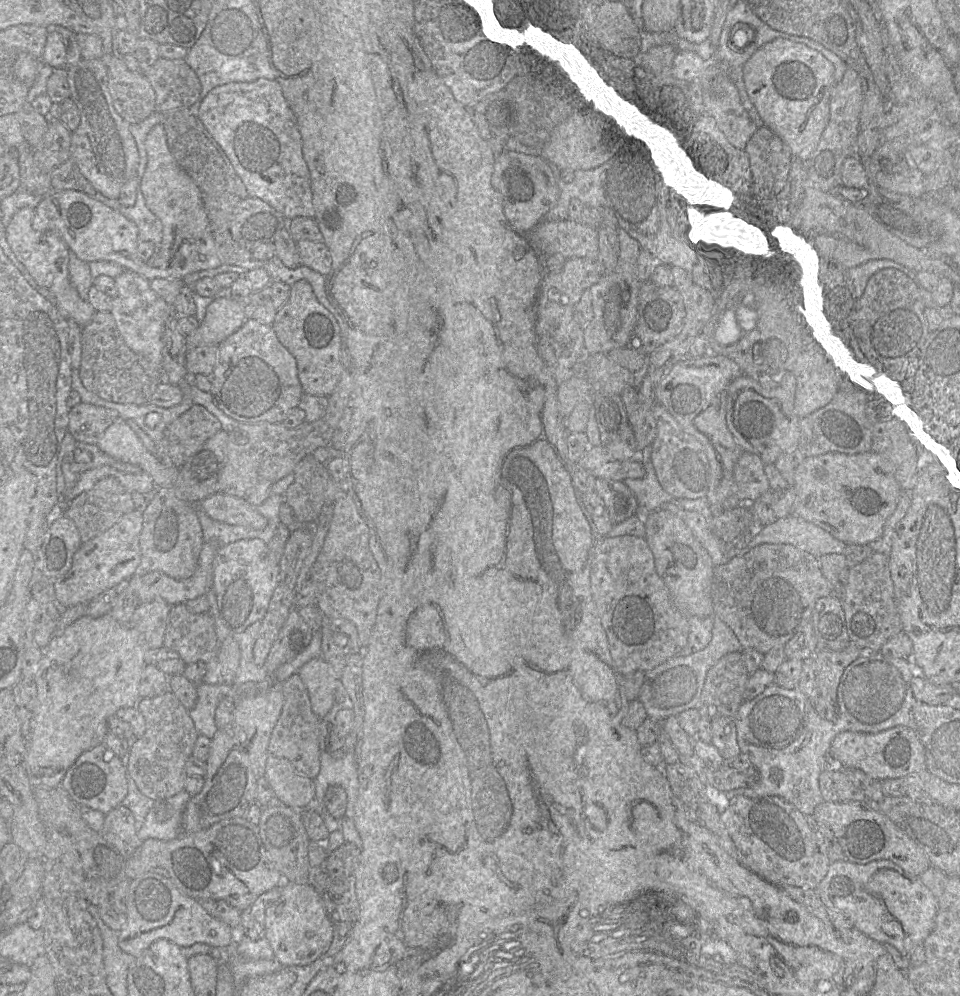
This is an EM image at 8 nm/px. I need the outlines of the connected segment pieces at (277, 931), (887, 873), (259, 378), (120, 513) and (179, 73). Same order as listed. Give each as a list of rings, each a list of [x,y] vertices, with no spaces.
[[[282,881],[280,897],[267,908],[264,919],[264,937],[273,950],[274,959],[284,967],[311,964],[324,955],[332,934],[331,920],[313,885]]]
[[[887,859],[865,864],[848,860],[830,862],[824,878],[810,890],[815,891],[826,909],[840,911],[858,931],[876,942],[891,944],[902,954],[907,954],[912,948],[922,944],[934,927],[938,898],[921,882],[919,876],[907,873]]]
[[[252,318],[218,345],[210,392],[221,411],[248,424],[281,423],[291,409],[298,407],[303,395],[295,358],[280,343],[271,325]]]
[[[108,477],[98,481],[90,491],[74,499],[65,511],[65,516],[75,523],[82,543],[85,543],[111,529],[124,515],[134,510],[132,492],[127,490],[115,477]]]
[[[160,57],[147,69],[140,71],[155,91],[157,112],[169,112],[194,105],[201,95],[201,83],[195,71],[184,59],[165,59]]]

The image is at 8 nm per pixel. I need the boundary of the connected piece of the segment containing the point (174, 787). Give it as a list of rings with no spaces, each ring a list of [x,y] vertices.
[[[171,691],[153,698],[140,699],[137,708],[144,717],[146,730],[131,746],[127,773],[143,795],[161,802],[184,791],[186,762],[192,757],[199,733],[189,710]]]

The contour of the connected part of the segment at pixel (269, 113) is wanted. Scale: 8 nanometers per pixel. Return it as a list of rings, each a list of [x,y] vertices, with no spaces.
[[[260,78],[253,82],[231,82],[217,86],[202,99],[197,117],[226,154],[245,185],[248,197],[265,201],[286,220],[315,217],[310,172],[303,156],[297,118],[286,101],[278,81]]]

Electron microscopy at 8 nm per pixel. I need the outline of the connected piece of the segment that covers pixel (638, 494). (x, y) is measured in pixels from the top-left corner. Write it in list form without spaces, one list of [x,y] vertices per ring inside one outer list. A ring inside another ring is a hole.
[[[652,445],[642,449],[642,463],[645,475],[641,478],[627,478],[623,482],[634,493],[639,509],[638,513],[646,515],[649,512],[660,509],[665,504],[676,501],[661,485],[653,464]]]

